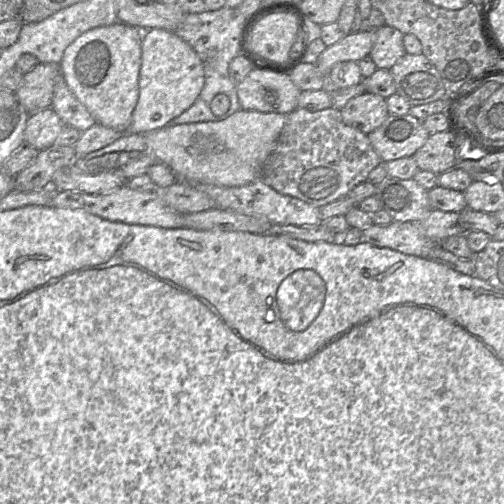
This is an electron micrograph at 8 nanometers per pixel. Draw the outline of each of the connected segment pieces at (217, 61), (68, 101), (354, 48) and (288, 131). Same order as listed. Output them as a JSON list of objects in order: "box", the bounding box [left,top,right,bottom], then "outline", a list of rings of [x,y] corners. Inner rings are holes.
[{"box":[167,7,245,126],"outline":[[[228,7],[197,14],[186,14],[184,22],[174,32],[187,42],[200,57],[204,67],[205,83],[195,102],[186,111],[170,121],[167,124],[168,126],[221,121],[241,109],[237,95],[237,83],[229,75],[229,64],[233,58],[239,55],[238,39],[245,17],[238,8]],[[219,93],[224,93],[228,96],[230,107],[224,114],[214,115],[209,104]]]},{"box":[51,74,97,132],"outline":[[[62,74],[54,86],[51,108],[57,113],[65,126],[72,126],[84,132],[97,121],[88,109],[76,98],[67,86]]]},{"box":[315,30,375,75],"outline":[[[375,30],[344,35],[333,45],[326,47],[319,55],[315,65],[327,75],[331,68],[339,62],[360,61],[369,56],[374,43]]]},{"box":[259,108,382,207],"outline":[[[297,108],[287,115],[276,146],[265,161],[259,179],[277,192],[298,198],[315,207],[321,207],[346,197],[357,185],[365,182],[369,173],[382,159],[372,147],[368,135],[344,123],[341,111],[326,108],[309,111]]]}]

